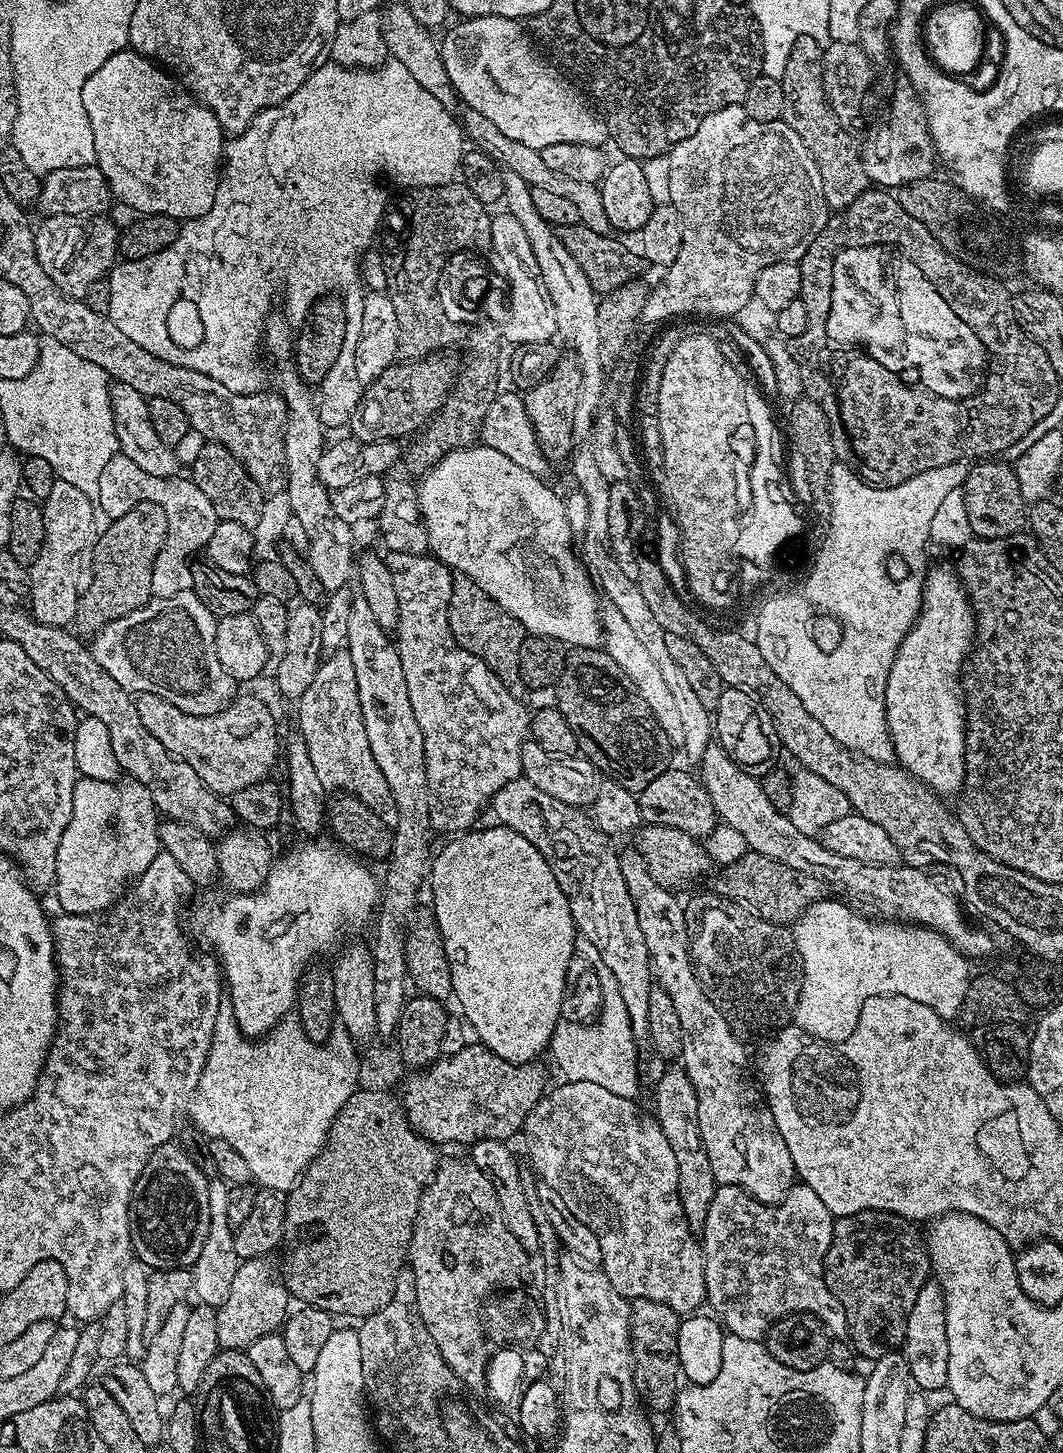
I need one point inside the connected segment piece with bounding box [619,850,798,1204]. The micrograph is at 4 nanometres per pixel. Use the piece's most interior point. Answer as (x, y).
(738, 1134)

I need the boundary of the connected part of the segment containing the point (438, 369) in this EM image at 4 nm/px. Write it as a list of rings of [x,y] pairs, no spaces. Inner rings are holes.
[[[446,352],[440,353],[444,354],[436,354],[434,356],[433,354],[430,354],[421,359],[402,360],[395,364],[391,364],[386,368],[386,370],[382,372],[382,374],[378,376],[378,378],[374,380],[372,384],[367,385],[363,389],[360,406],[358,409],[358,420],[361,420],[363,426],[369,431],[369,435],[372,435],[377,439],[397,439],[401,438],[400,436],[404,436],[410,433],[410,435],[413,435],[414,433],[417,433],[424,425],[429,423],[432,413],[439,411],[440,408],[443,407],[443,400],[451,393],[451,389],[455,385],[455,381],[458,376],[458,367],[456,368],[455,360],[446,355]]]

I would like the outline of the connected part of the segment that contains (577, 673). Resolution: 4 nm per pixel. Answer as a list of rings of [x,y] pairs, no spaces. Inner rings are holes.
[[[572,648],[554,685],[555,692],[554,706],[570,722],[579,755],[597,770],[609,768],[611,779],[626,790],[637,794],[646,790],[669,767],[670,745],[664,728],[654,718],[651,703],[638,694],[626,670],[606,650]]]

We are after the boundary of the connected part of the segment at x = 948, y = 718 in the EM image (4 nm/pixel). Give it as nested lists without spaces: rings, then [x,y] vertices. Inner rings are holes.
[[[951,567],[934,569],[922,587],[920,613],[888,667],[884,716],[888,719],[888,739],[892,741],[895,759],[901,760],[903,771],[927,785],[937,797],[945,798],[951,792],[959,793],[964,786],[966,709],[961,696],[960,677],[976,639],[976,614],[968,603],[960,577]]]

